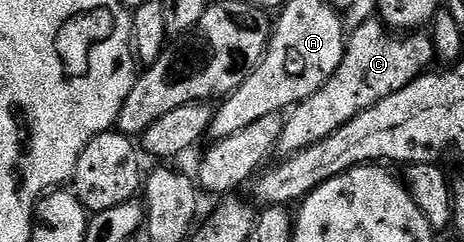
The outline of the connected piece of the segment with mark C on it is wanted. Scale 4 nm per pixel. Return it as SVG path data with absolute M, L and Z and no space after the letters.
M376 18L358 25L353 32L351 29L344 46L342 66L338 66L338 70L334 70L334 74L326 82L326 86L322 86L322 90L318 90L318 94L306 98L287 113L284 129L280 135L279 151L284 151L284 154L301 152L303 148L314 146L314 142L322 142L322 138L334 134L334 130L338 130L346 122L350 122L350 118L354 118L359 112L364 112L370 106L382 102L382 98L386 98L391 92L402 90L407 84L424 75L426 70L433 67L435 60L436 49L432 47L431 35L397 34Z

